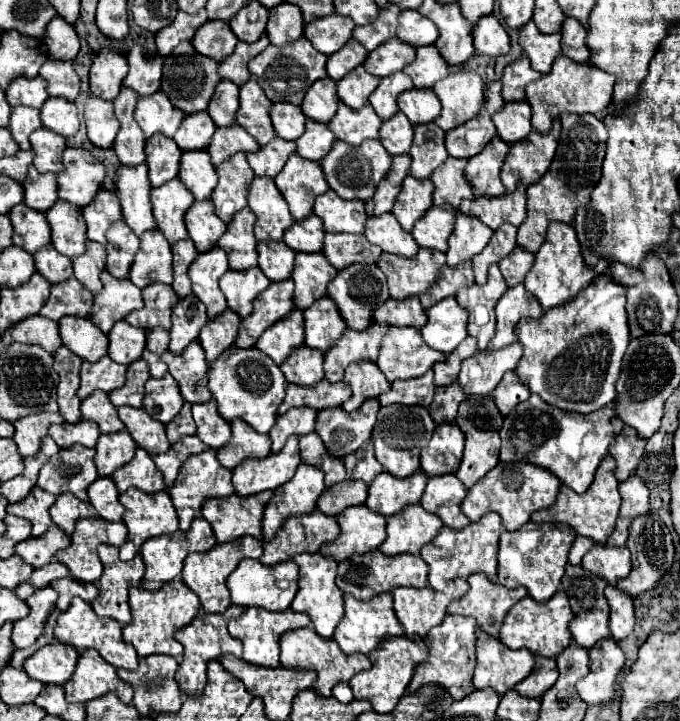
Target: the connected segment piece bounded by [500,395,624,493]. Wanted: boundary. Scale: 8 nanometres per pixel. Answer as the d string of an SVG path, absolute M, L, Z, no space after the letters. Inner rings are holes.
M532 395L528 401L520 403L514 411L504 417L502 425L502 449L500 461L528 461L552 471L562 485L584 493L594 481L594 473L600 461L608 455L610 441L622 431L624 423L618 419L612 405L606 405L594 413L568 413L554 405L542 401L542 397Z

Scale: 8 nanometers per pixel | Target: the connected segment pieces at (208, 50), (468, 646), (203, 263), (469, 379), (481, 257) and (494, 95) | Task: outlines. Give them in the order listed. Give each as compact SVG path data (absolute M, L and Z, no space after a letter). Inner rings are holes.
M206 21L198 27L198 33L192 39L192 45L198 53L214 59L216 63L224 61L234 53L238 39L234 37L232 29L224 21Z
M448 615L442 625L434 627L430 631L430 637L426 637L426 641L424 641L428 645L428 659L422 661L420 665L416 665L418 669L414 669L414 677L408 685L408 691L416 693L424 683L438 683L438 685L446 687L456 701L470 695L470 691L474 691L472 675L474 675L474 665L476 665L474 631L476 631L476 619L462 617L462 615Z
M214 247L206 253L200 253L194 259L194 265L190 265L192 291L206 305L210 319L220 315L228 307L224 293L218 287L218 279L226 271L228 271L228 259L220 247Z
M516 341L504 349L478 351L474 357L462 361L460 385L466 395L490 395L506 371L516 369L522 357L522 345Z
M502 223L494 231L494 235L488 241L488 245L484 247L484 251L472 257L472 269L474 269L476 283L484 285L486 277L488 277L488 267L492 263L498 263L500 259L504 259L514 247L516 247L516 227L510 223Z
M494 81L484 89L484 105L478 115L446 133L446 149L452 157L470 159L480 153L486 143L496 137L496 127L492 123L494 111L504 107L502 99L502 83Z

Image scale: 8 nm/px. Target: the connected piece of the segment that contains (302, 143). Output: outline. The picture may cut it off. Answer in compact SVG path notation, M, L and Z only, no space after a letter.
M306 121L304 135L296 141L296 153L310 161L320 161L334 143L334 133L328 129L328 125L322 125L318 121Z

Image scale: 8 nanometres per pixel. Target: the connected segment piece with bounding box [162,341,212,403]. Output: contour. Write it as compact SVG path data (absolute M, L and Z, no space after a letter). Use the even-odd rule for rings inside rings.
M192 341L180 355L164 351L162 361L168 365L170 375L180 383L180 393L188 403L206 403L212 399L212 393L200 385L208 371L208 363L198 341Z

